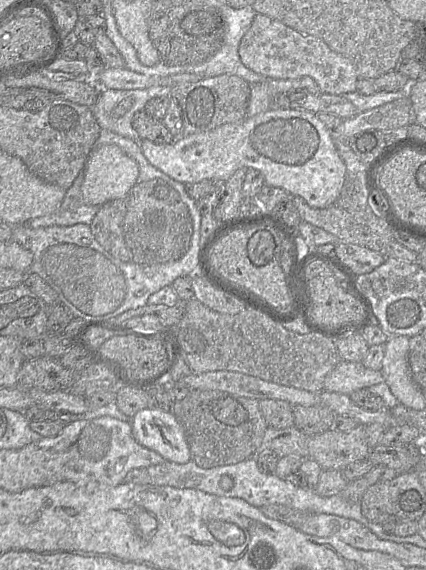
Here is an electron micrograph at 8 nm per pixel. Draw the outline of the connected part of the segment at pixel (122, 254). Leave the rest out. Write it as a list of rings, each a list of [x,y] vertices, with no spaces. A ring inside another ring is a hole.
[[[127,197],[107,202],[90,223],[91,231],[99,244],[122,262],[132,261],[132,252],[123,234],[123,222],[127,212]]]

